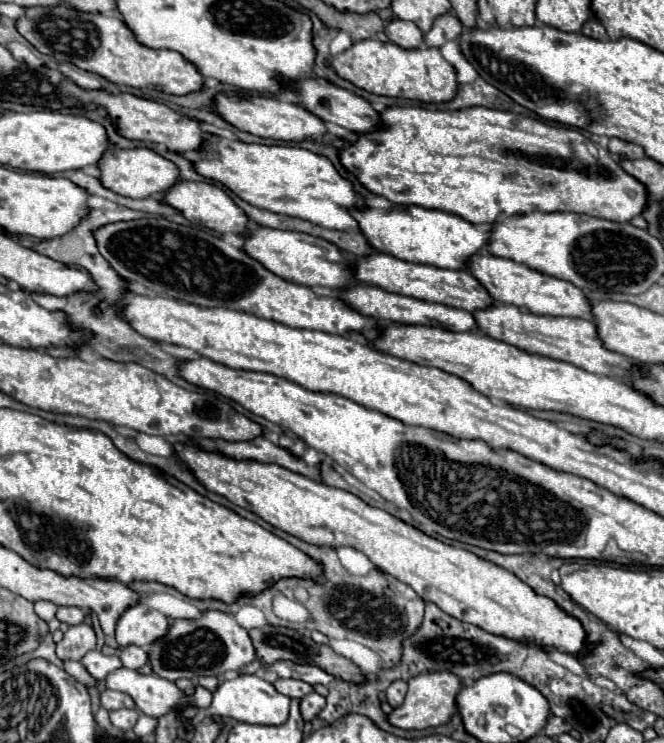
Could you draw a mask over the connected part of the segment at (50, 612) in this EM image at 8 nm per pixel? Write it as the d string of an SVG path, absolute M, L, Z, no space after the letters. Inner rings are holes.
M37 601L35 603L35 613L43 619L43 621L49 621L55 617L55 605L49 603L49 601Z

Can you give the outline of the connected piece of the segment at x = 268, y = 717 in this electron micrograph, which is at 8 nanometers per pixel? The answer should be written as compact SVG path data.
M237 675L231 681L223 681L213 693L213 703L209 707L211 715L233 717L243 723L257 725L283 725L289 717L289 697L281 695L271 683L257 675Z

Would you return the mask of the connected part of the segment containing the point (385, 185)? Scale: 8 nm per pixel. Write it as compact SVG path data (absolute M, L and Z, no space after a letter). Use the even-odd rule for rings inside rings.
M389 107L381 113L381 121L385 123L385 129L359 135L351 147L341 147L339 155L347 171L357 175L357 179L369 191L387 197L391 203L417 205L461 215L475 225L491 225L501 213L525 215L533 211L573 211L627 223L645 211L647 187L623 171L605 147L595 145L575 129L541 123L531 117L521 117L511 111L497 111L489 107L469 107L461 111Z

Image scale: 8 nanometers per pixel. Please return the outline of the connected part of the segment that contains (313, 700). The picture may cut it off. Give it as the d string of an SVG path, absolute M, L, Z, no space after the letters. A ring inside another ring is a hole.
M309 693L305 699L301 699L301 715L305 721L317 717L323 707L325 707L325 697L321 697L319 693Z

